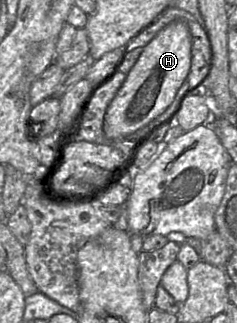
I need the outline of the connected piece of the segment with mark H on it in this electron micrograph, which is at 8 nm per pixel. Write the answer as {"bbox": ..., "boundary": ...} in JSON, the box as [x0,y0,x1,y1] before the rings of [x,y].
{"bbox":[103,21,192,140],"boundary":[[[174,21],[162,29],[144,47],[136,64],[107,108],[103,131],[114,140],[136,132],[161,115],[172,103],[186,81],[191,67],[192,35],[183,21]]]}

